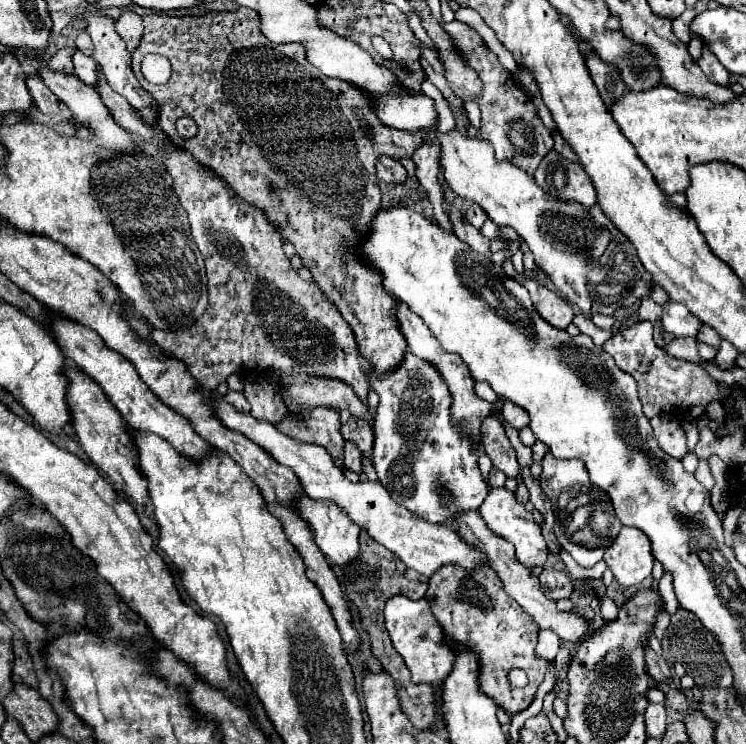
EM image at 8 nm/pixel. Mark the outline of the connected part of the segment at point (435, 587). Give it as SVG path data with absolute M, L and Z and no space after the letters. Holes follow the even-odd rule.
M445 565L433 573L429 579L429 589L425 593L431 611L441 625L445 637L455 645L473 653L479 663L479 685L497 705L509 713L519 713L529 707L535 697L537 687L549 667L549 661L537 659L533 655L537 645L539 627L537 623L513 601L505 591L491 567L485 569L457 569L455 565ZM511 667L525 669L529 675L529 685L525 689L511 689L507 683L507 671Z

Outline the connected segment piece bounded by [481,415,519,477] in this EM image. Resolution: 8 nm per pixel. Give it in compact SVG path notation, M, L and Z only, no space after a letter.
M489 415L483 425L481 425L481 439L485 445L485 453L491 457L493 467L503 471L507 477L517 477L519 475L519 465L515 457L515 449L511 447L505 429L501 423Z

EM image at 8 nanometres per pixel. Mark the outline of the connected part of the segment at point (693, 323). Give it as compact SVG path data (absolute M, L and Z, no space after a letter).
M667 301L663 305L661 321L663 321L663 329L677 337L695 337L701 327L701 321L693 317L685 305L673 301Z

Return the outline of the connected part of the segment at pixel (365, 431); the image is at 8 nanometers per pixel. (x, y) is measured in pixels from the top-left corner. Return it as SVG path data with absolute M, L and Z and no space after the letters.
M351 417L343 427L341 427L341 433L347 441L353 441L357 443L357 447L361 449L363 455L371 455L371 449L373 449L373 429L363 421L363 419L357 419L357 417Z

